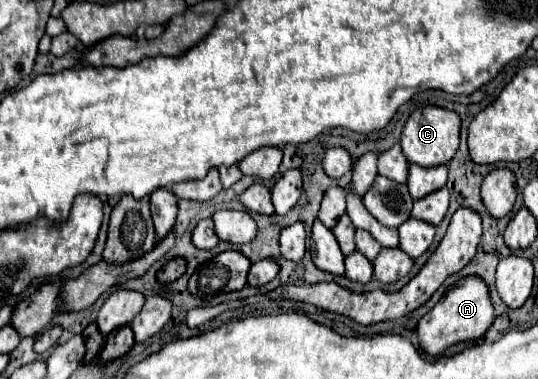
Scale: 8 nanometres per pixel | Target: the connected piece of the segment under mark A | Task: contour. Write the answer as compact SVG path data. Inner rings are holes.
M464 277L460 279L416 325L416 333L420 339L420 347L426 355L440 355L446 347L460 343L460 341L470 341L470 339L480 339L484 333L490 329L494 323L494 307L490 301L488 287L484 279L480 277Z

